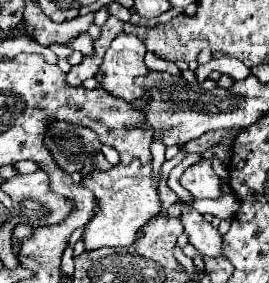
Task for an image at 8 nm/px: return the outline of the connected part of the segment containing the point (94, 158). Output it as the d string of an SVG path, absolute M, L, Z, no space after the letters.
M49 120L43 144L49 148L57 166L67 172L91 176L93 170L109 170L111 164L101 152L101 142L91 128L67 120Z

